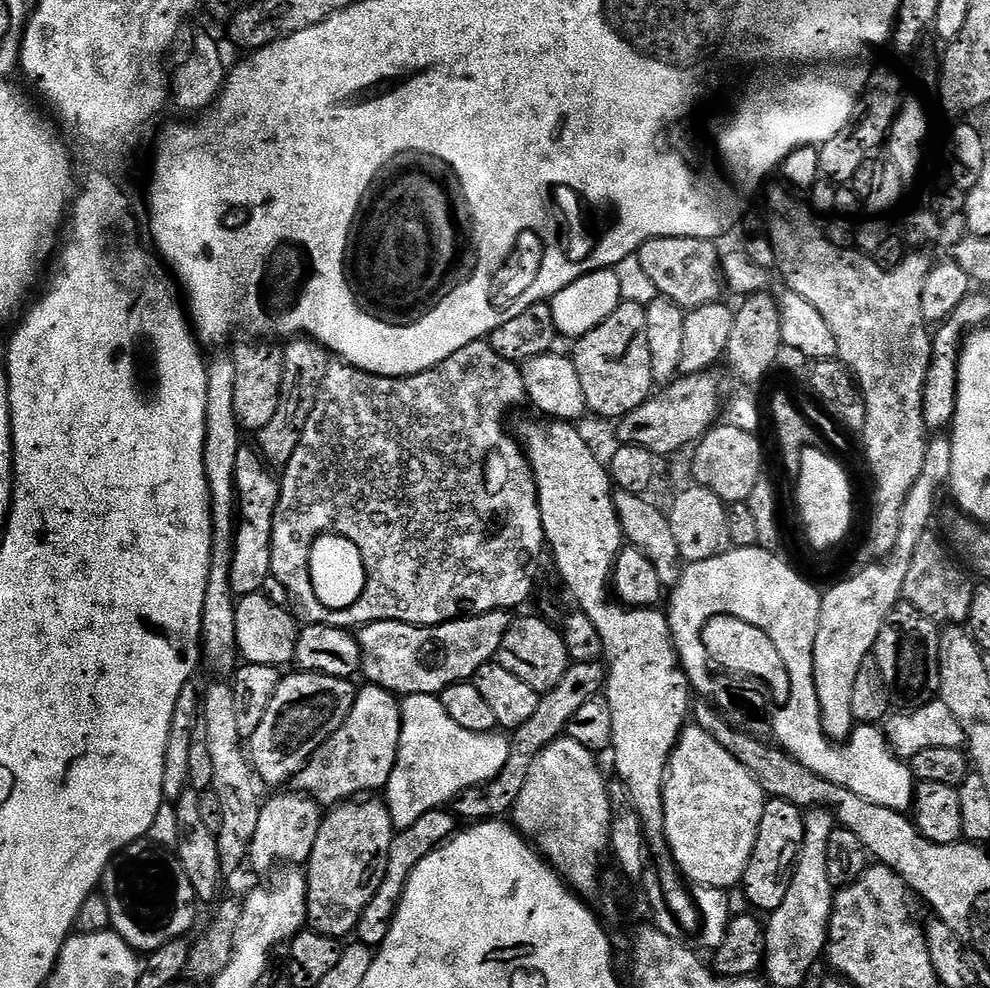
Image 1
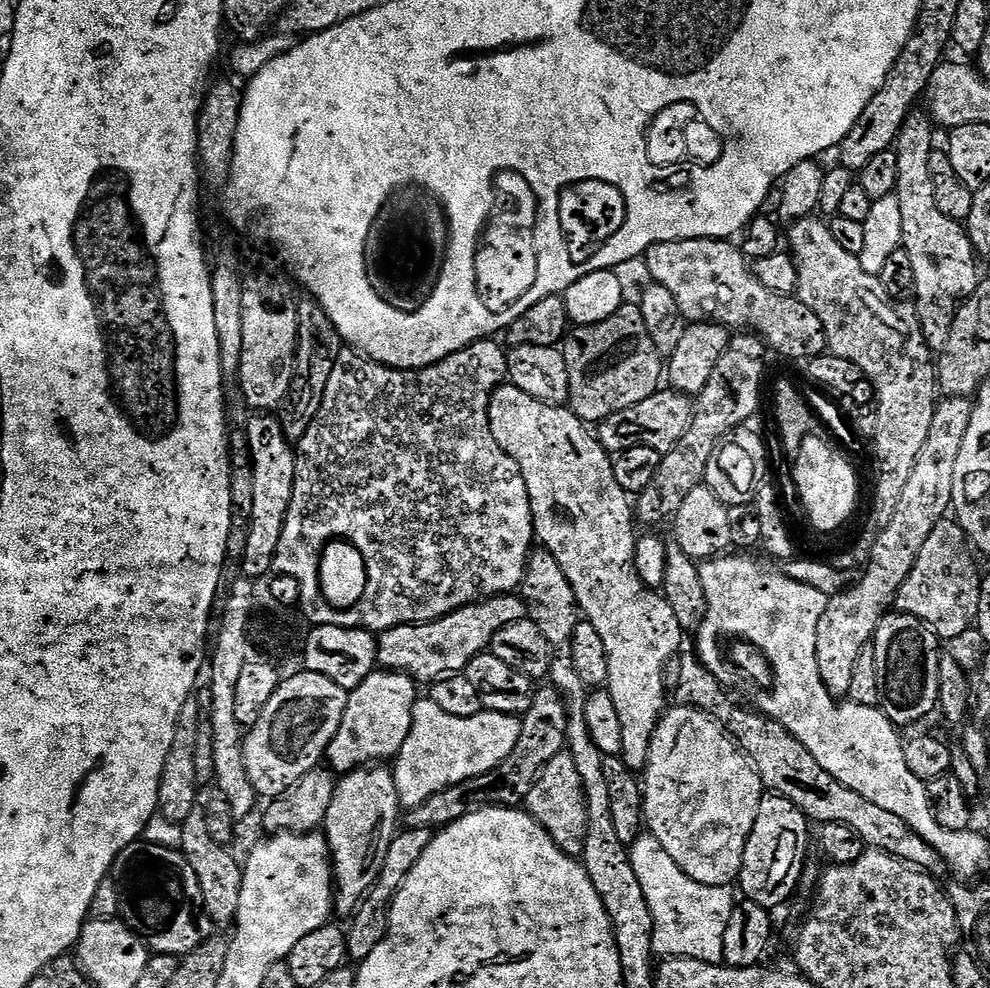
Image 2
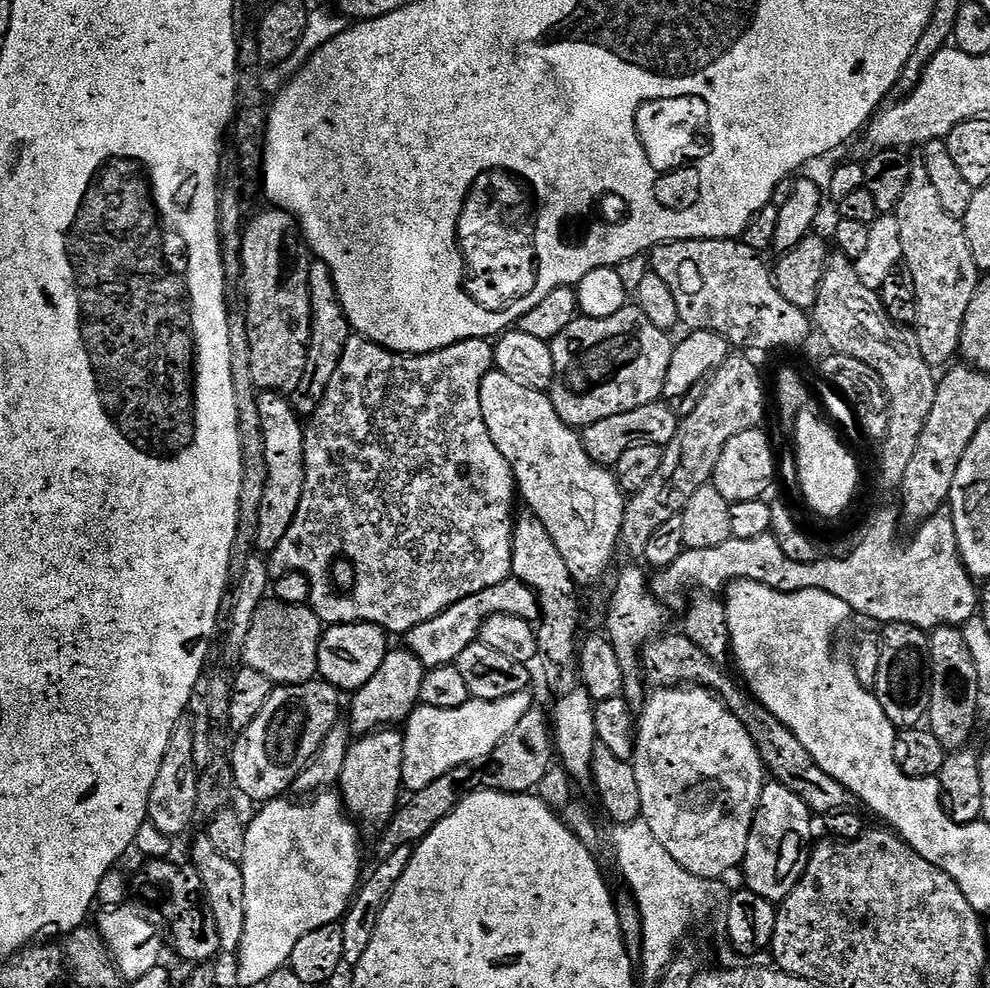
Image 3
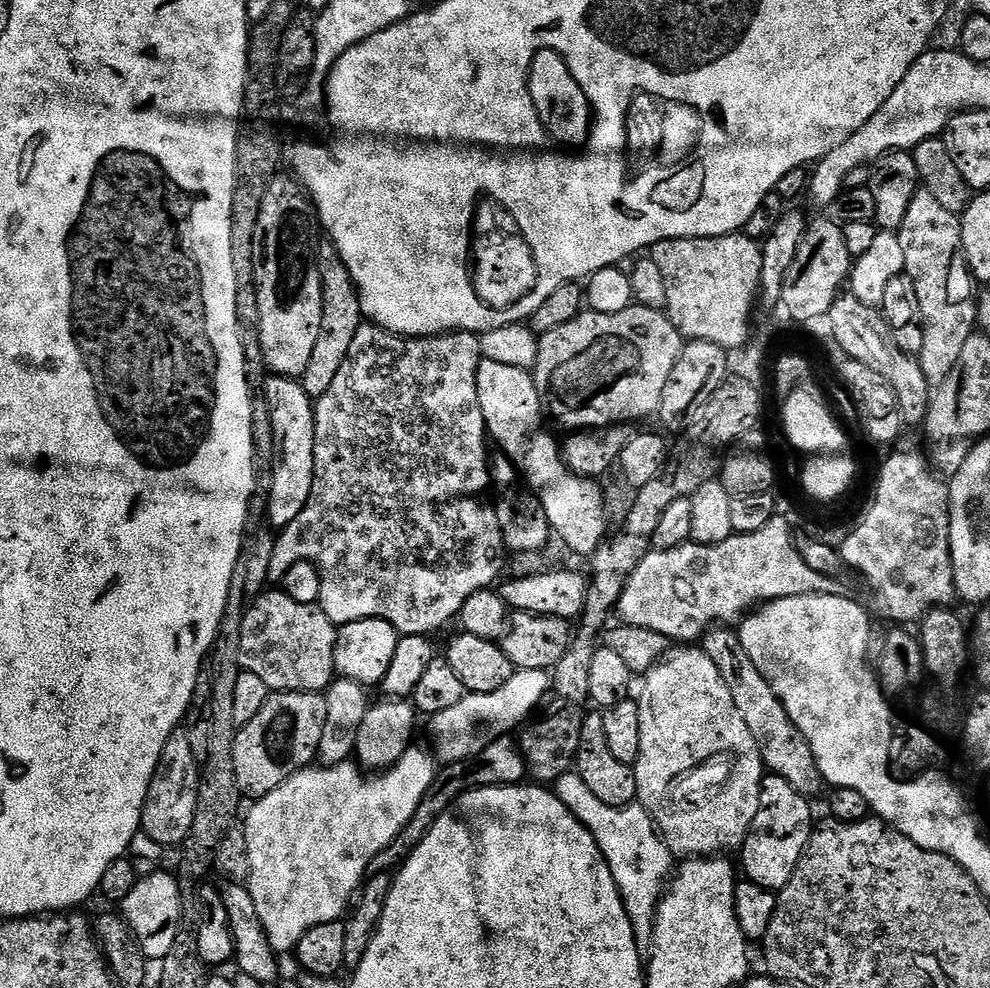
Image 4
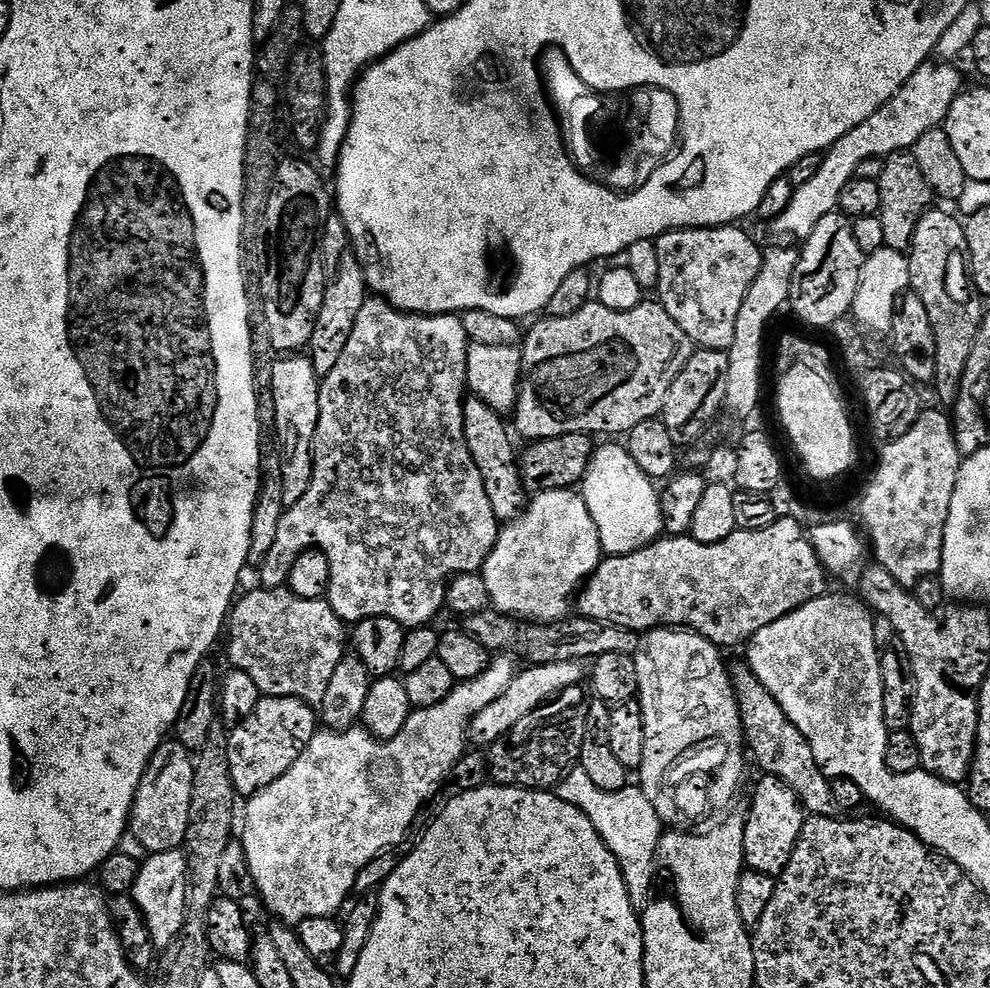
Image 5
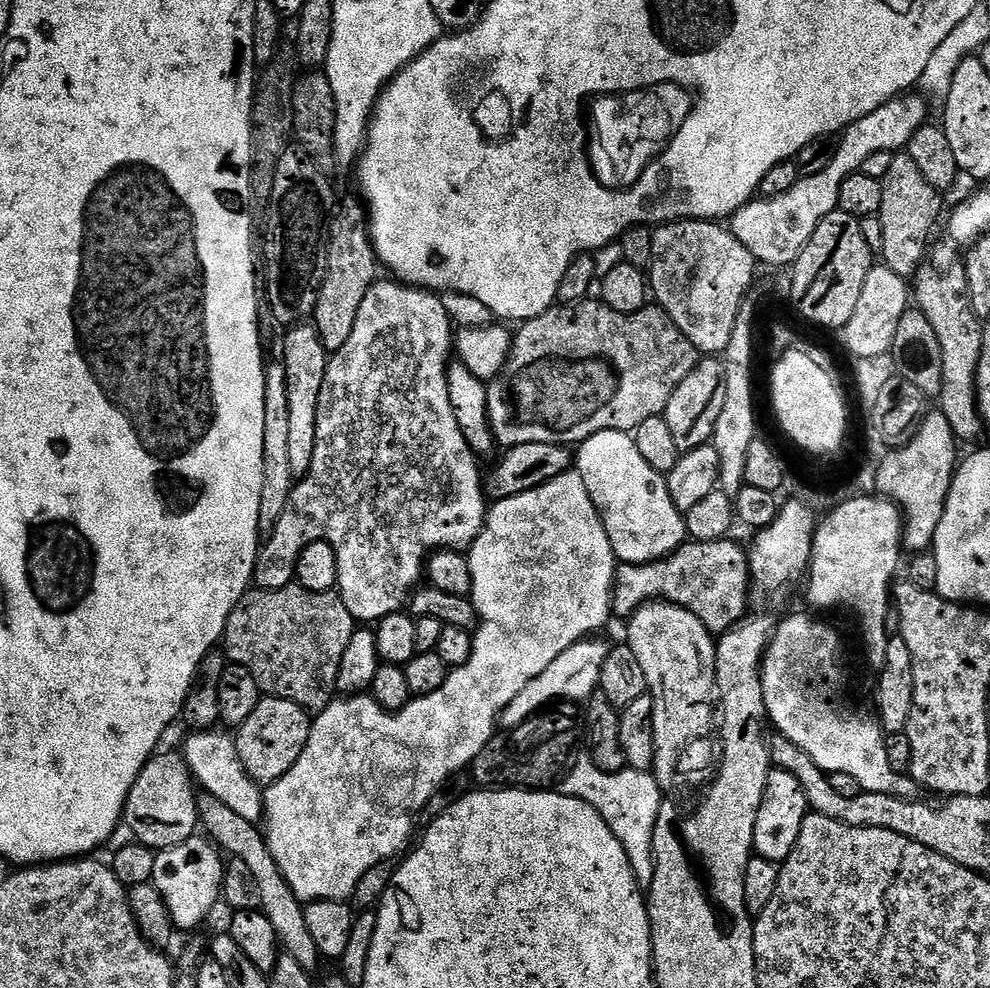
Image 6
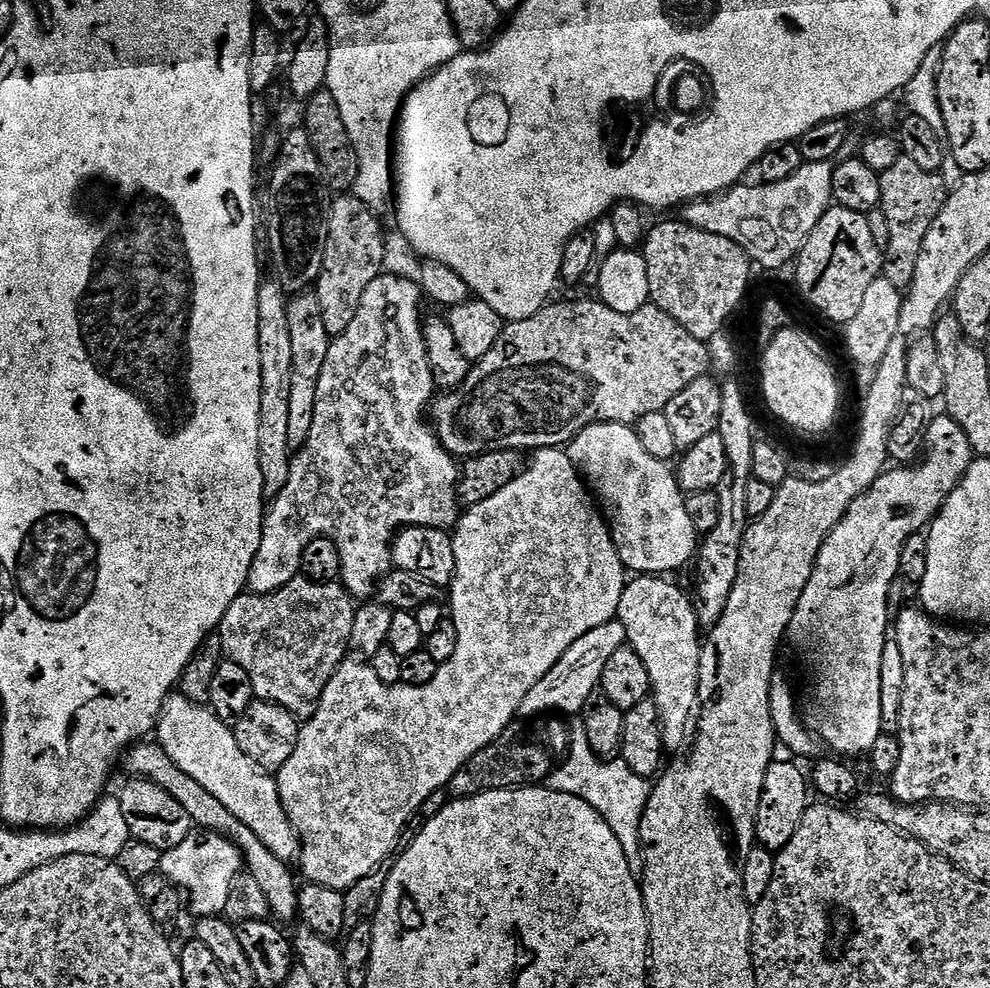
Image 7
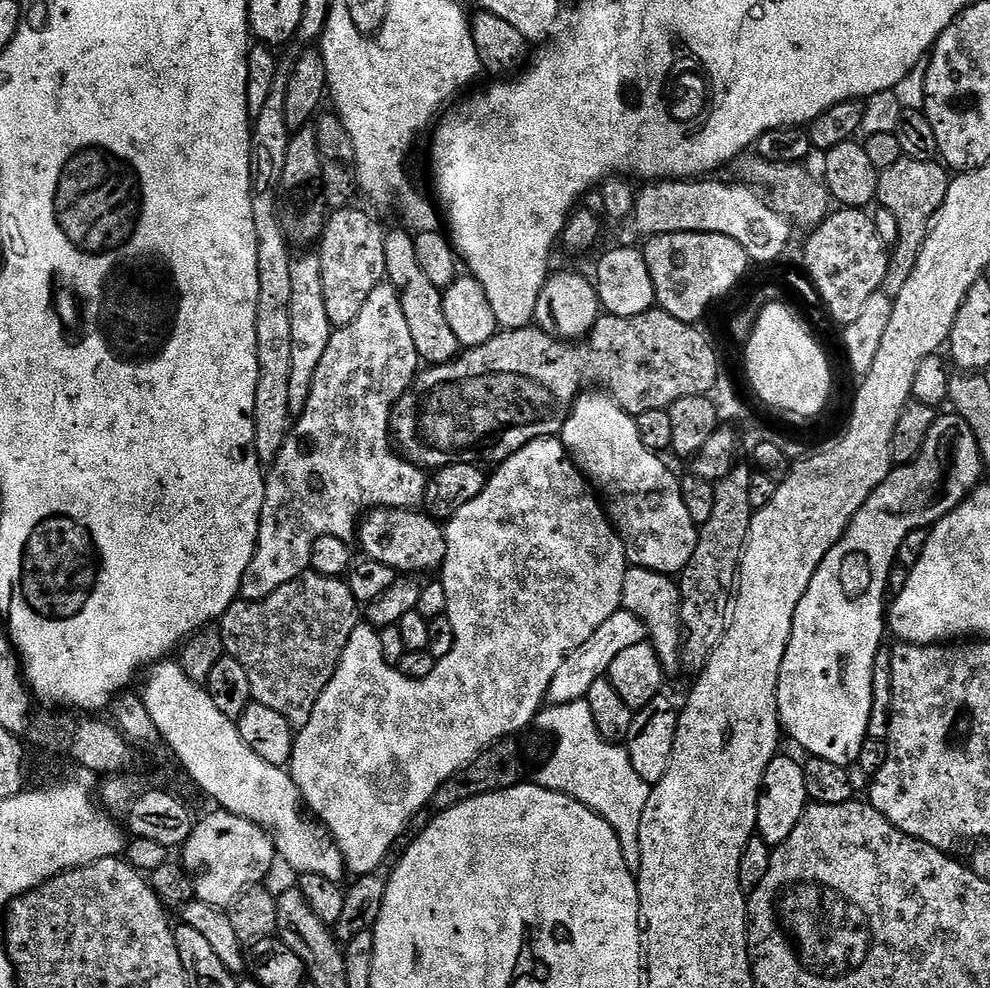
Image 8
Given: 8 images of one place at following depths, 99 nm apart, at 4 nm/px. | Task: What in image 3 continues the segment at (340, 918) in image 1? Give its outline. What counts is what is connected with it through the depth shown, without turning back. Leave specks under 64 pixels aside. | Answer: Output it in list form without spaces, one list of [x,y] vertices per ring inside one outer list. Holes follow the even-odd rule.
[[[395,727],[382,728],[379,732],[372,732],[369,736],[353,739],[350,750],[346,754],[346,763],[342,765],[342,774],[338,791],[340,799],[344,802],[344,811],[361,829],[376,828],[383,830],[388,825],[390,818],[402,803],[402,758],[404,757],[404,734]]]

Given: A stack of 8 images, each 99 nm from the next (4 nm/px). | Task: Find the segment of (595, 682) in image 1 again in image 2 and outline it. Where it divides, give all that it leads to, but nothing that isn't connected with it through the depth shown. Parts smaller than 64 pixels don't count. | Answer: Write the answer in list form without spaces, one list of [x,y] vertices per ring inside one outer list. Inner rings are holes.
[[[537,687],[530,710],[524,713],[520,721],[518,742],[514,750],[506,754],[504,761],[494,770],[476,776],[473,780],[464,784],[451,784],[445,792],[430,794],[422,806],[414,806],[407,813],[407,827],[439,830],[483,808],[520,808],[523,805],[530,790],[534,790],[534,782],[538,782],[542,770],[546,770],[550,758],[565,751],[568,742],[568,714],[563,695],[557,688],[543,687]]]

